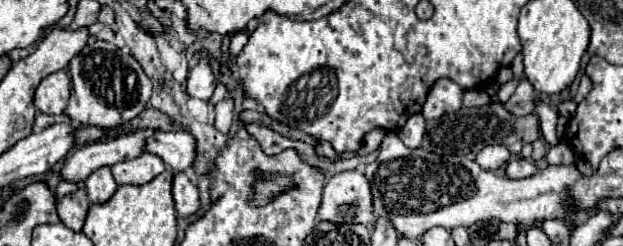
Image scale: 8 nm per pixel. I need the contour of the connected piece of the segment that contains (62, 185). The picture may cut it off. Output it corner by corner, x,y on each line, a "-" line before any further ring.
60,181
60,183
58,183
58,187
56,187
56,191
54,191
54,195
56,195
56,199
62,199
64,195
72,193
72,191
74,191
74,189
78,189
78,187
84,187
84,181
80,181
80,183
68,183
68,181

